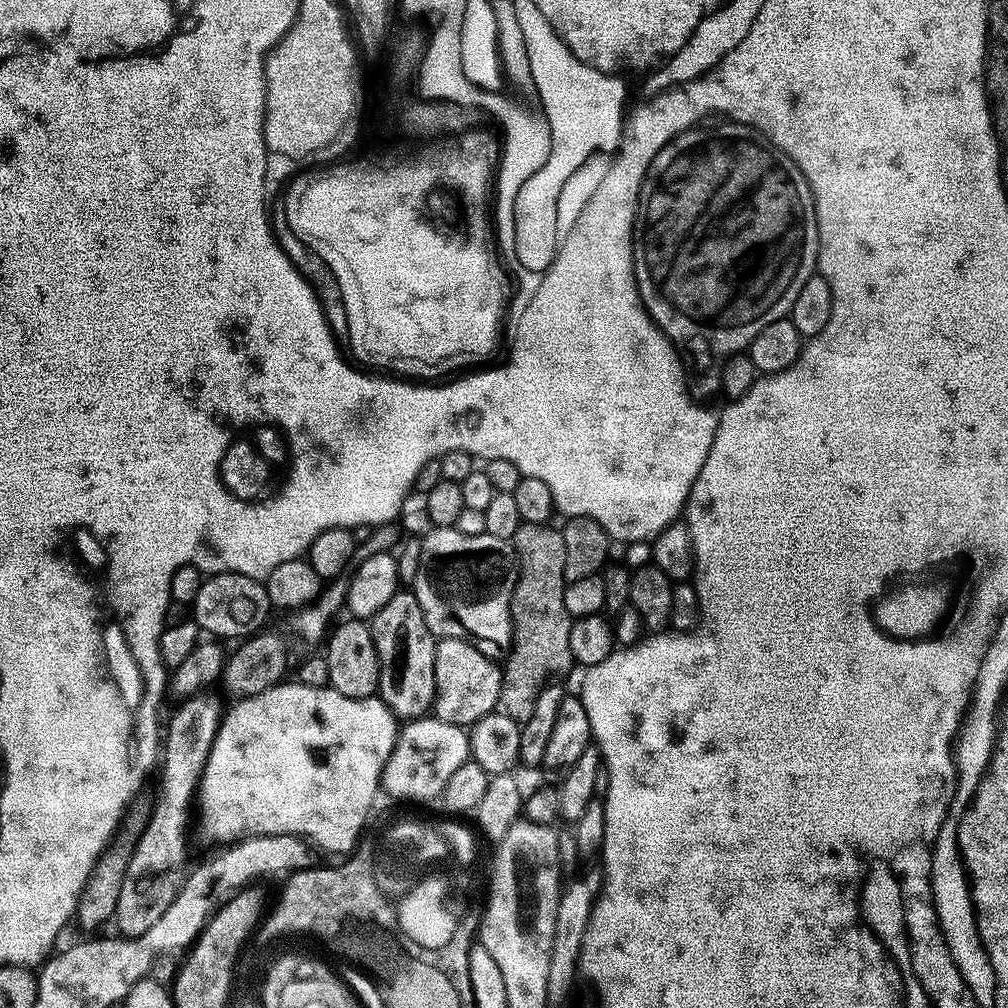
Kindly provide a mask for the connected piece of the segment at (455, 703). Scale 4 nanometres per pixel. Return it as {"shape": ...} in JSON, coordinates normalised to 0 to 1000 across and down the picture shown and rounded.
{"shape":[[[454,633],[434,634],[431,649],[432,713],[457,720],[469,720],[478,711],[493,705],[499,676],[497,660],[482,653],[482,649],[478,649],[478,645],[474,645],[466,637]]]}

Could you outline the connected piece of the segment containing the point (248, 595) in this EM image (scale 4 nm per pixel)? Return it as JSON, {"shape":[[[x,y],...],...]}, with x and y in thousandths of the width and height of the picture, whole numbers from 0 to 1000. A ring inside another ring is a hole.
{"shape":[[[216,567],[207,570],[196,585],[196,593],[188,600],[189,610],[192,612],[194,618],[198,620],[199,624],[205,630],[207,627],[210,630],[207,632],[210,633],[222,633],[218,631],[249,632],[262,623],[260,621],[266,615],[266,607],[269,608],[270,606],[271,602],[266,592],[265,582],[259,576],[248,573],[247,571],[241,571],[235,567]]]}

